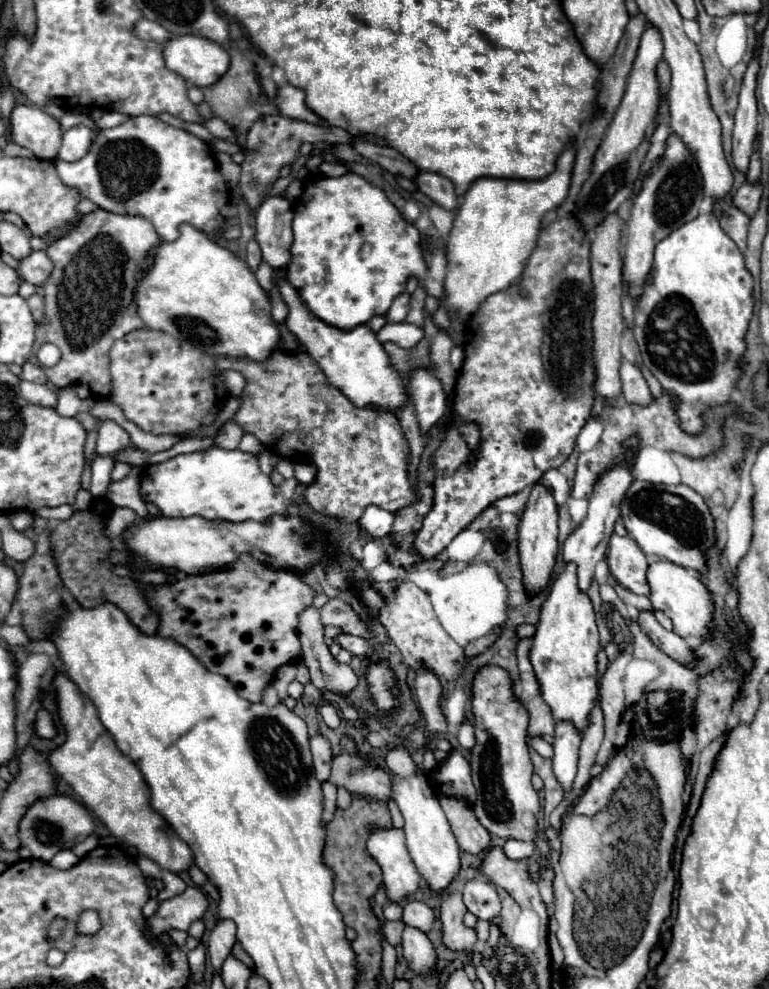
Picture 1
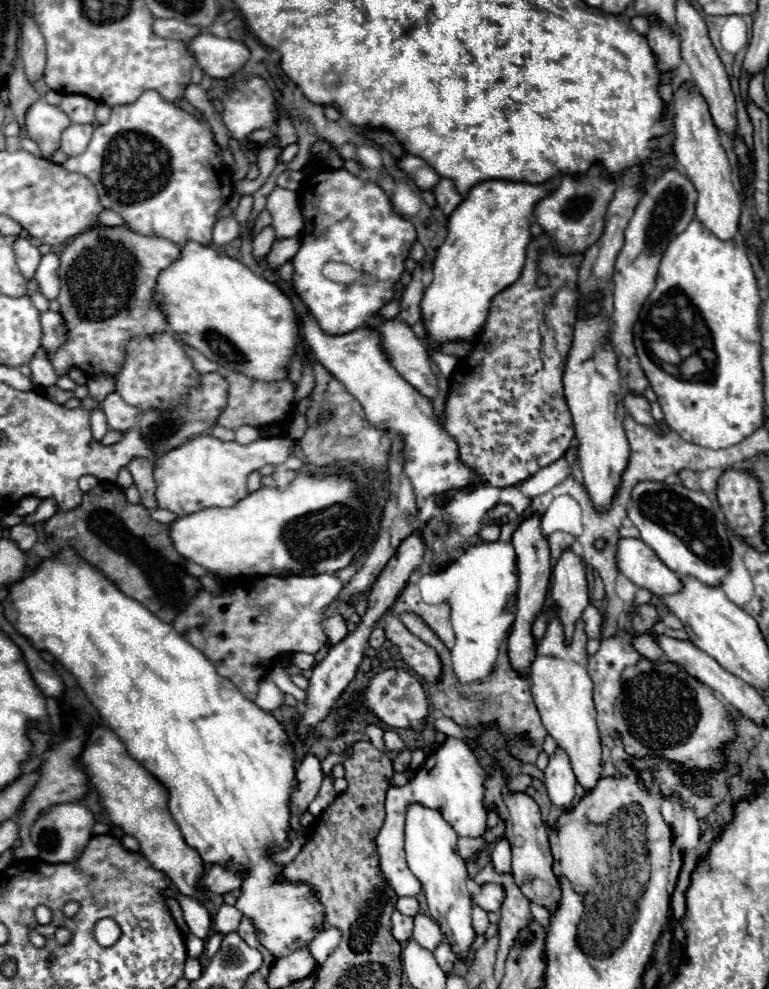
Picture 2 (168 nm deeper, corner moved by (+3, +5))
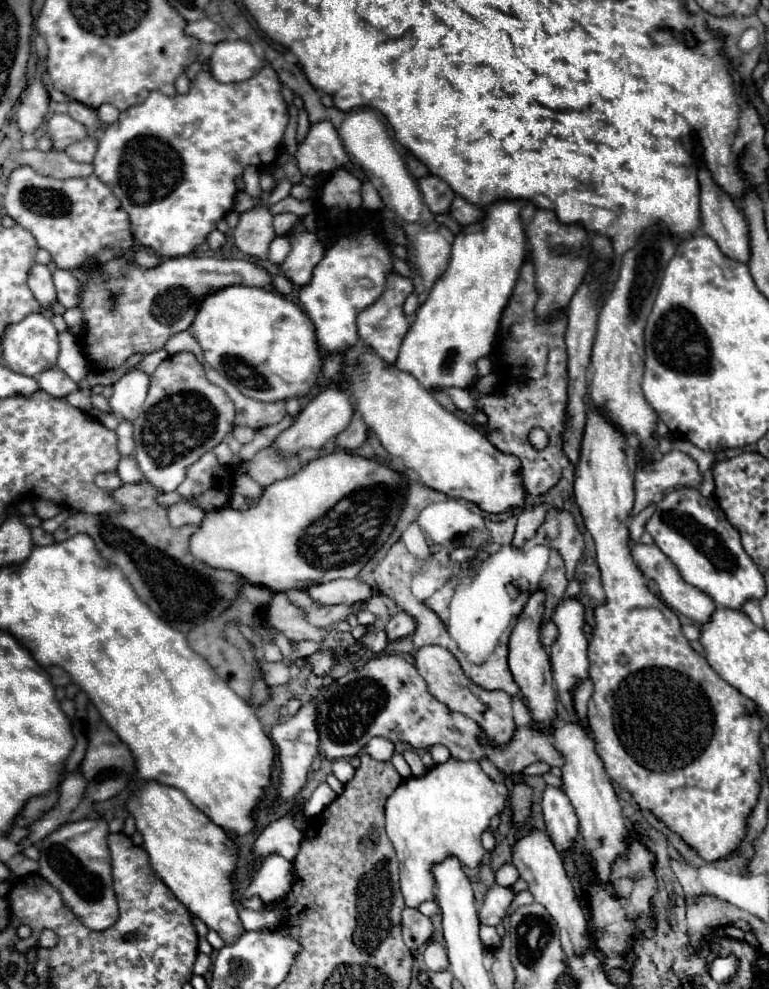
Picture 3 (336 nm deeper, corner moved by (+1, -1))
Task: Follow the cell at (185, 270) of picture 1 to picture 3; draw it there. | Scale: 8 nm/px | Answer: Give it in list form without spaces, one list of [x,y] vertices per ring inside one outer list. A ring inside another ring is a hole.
[[[237,285],[205,297],[191,333],[203,347],[205,363],[251,399],[263,403],[301,399],[317,385],[323,361],[313,321],[273,291]]]

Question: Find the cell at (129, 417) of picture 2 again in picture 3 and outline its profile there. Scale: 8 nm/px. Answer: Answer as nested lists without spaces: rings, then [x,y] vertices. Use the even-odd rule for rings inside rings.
[[[133,369],[125,373],[113,385],[113,395],[109,399],[113,413],[121,419],[135,421],[147,397],[147,389],[149,389],[149,375],[145,371]]]

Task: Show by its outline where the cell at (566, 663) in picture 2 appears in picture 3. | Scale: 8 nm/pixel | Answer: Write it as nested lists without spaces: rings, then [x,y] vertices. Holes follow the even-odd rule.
[[[557,719],[553,723],[555,731],[553,731],[553,743],[555,747],[561,751],[561,755],[565,757],[565,765],[563,765],[563,789],[567,793],[567,797],[571,799],[571,805],[575,809],[575,815],[579,819],[579,831],[581,837],[585,841],[585,849],[591,857],[595,875],[599,879],[599,883],[609,885],[609,875],[611,875],[611,867],[615,863],[615,859],[627,855],[629,851],[629,829],[625,825],[623,813],[621,813],[621,805],[619,799],[615,795],[613,783],[607,777],[605,769],[603,769],[603,761],[599,759],[597,751],[595,751],[595,739],[589,731],[585,731],[579,723],[569,723],[565,719]]]

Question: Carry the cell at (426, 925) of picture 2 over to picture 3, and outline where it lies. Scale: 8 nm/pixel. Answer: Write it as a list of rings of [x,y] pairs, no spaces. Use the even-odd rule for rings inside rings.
[[[431,941],[427,945],[427,949],[423,951],[423,957],[425,957],[425,965],[431,973],[435,971],[445,971],[449,969],[449,961],[447,961],[447,951],[443,945],[439,945],[437,941]]]

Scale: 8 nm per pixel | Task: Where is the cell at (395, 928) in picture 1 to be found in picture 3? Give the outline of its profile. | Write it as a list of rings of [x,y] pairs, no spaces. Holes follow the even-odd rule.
[[[407,907],[403,911],[403,939],[409,949],[423,947],[433,935],[433,923],[429,917],[419,913],[413,907]]]

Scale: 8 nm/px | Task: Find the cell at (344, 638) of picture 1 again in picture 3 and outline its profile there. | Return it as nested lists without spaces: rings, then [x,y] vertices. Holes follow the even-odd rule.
[[[397,611],[397,615],[391,617],[391,621],[385,625],[389,641],[413,635],[413,627],[417,627],[417,623],[413,623],[413,617],[405,615],[405,611]]]

